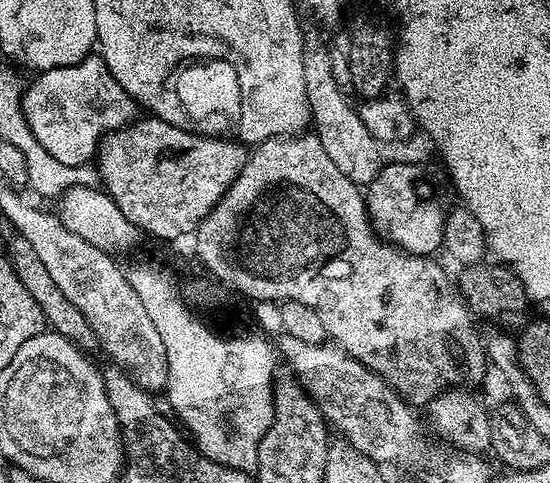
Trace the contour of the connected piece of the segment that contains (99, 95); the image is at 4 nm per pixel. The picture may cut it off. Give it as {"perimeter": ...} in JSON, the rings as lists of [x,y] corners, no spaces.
{"perimeter":[[[89,55],[78,63],[66,67],[45,69],[37,77],[40,78],[32,86],[29,84],[23,93],[26,123],[29,124],[30,131],[33,132],[34,138],[38,139],[38,143],[66,167],[87,166],[97,156],[100,138],[137,120],[137,98],[129,95],[118,83],[118,79],[110,75],[106,63],[98,55]]]}

